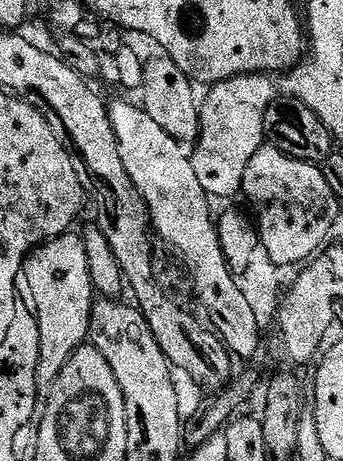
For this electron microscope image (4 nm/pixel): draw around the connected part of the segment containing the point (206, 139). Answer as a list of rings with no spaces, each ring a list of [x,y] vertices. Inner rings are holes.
[[[245,73],[211,86],[208,98],[200,106],[200,136],[191,150],[198,183],[209,198],[232,197],[244,188],[244,172],[250,159],[265,144],[264,136],[265,74]]]

